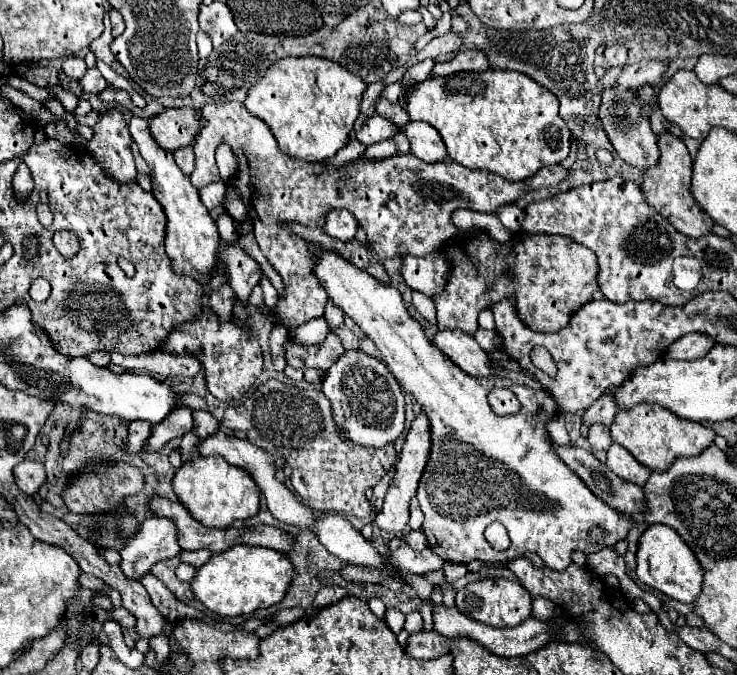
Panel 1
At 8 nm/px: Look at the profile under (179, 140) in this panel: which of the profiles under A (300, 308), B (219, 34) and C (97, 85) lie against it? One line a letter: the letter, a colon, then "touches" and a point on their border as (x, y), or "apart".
A: touches (197, 136)
B: apart
C: apart

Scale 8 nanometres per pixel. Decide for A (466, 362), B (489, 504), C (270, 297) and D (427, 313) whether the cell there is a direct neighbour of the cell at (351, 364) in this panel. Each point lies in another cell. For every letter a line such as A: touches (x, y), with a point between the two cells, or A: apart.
A: apart
B: touches (394, 376)
C: apart
D: apart

